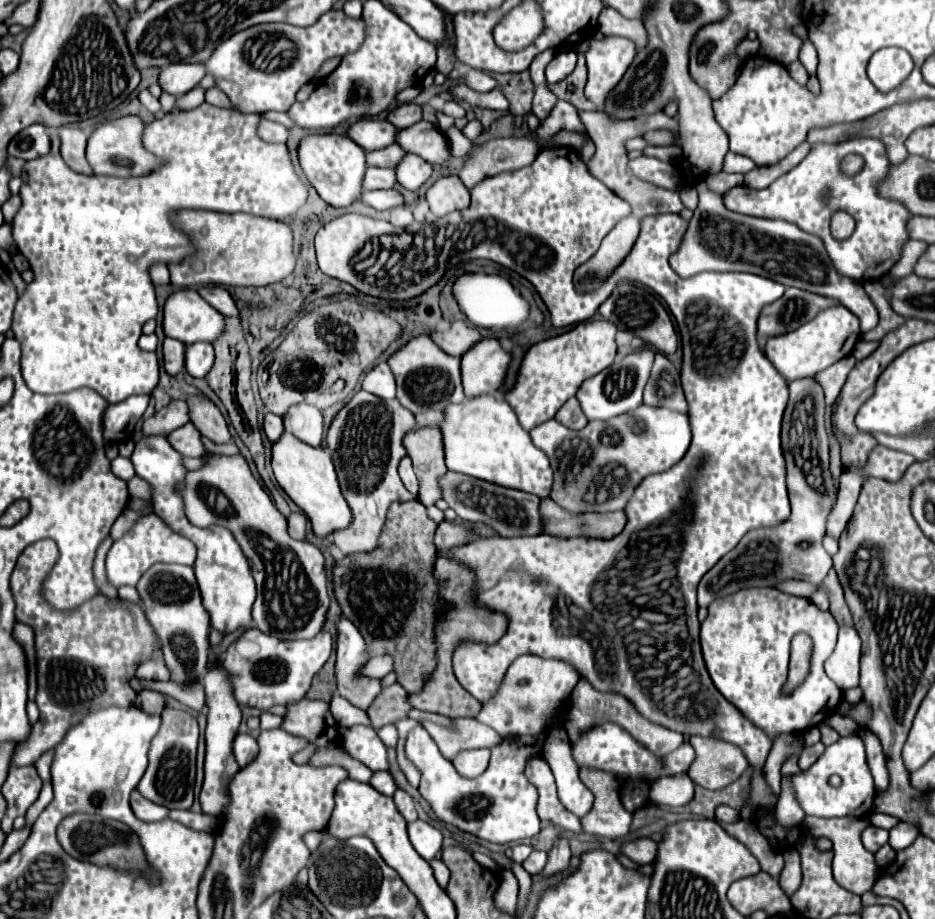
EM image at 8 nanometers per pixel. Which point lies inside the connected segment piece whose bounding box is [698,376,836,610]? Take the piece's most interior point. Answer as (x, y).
(792, 551)

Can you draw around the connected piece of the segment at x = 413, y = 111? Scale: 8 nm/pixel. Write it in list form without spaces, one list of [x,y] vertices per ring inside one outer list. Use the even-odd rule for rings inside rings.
[[[400,104],[394,112],[388,114],[388,120],[400,130],[408,128],[408,126],[422,120],[422,106],[418,106],[418,104]]]

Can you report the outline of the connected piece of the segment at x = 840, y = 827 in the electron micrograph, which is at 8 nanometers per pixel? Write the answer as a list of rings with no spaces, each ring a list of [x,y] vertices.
[[[806,816],[805,822],[808,832],[816,837],[826,837],[832,840],[834,848],[834,878],[836,882],[854,892],[854,894],[864,894],[868,892],[876,878],[878,878],[878,866],[874,862],[874,854],[868,852],[864,846],[862,846],[862,830],[866,828],[866,822],[862,818],[819,818],[813,816]]]

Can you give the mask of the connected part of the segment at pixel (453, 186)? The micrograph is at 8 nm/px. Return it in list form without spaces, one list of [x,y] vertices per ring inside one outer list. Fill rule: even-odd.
[[[446,176],[428,188],[426,200],[430,204],[430,210],[438,218],[442,218],[450,212],[460,212],[460,210],[468,208],[470,192],[466,190],[466,186],[462,184],[462,180],[458,176]]]

